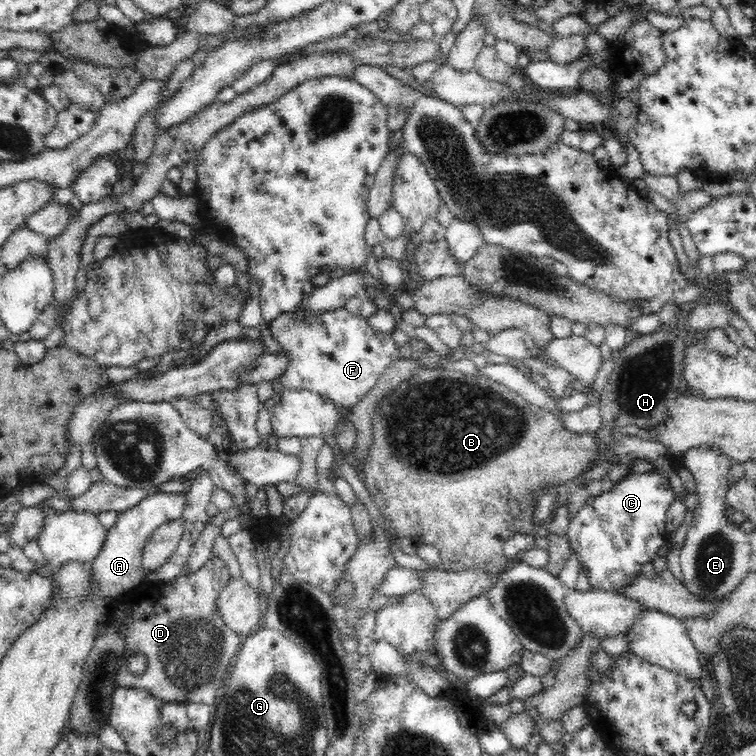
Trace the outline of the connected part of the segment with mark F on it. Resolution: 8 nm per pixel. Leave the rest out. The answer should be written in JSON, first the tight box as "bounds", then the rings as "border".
{"bounds":[268,307,400,408],"border":[[[338,307],[316,313],[311,317],[295,318],[288,323],[287,315],[280,315],[268,323],[270,334],[283,346],[289,356],[289,366],[280,376],[283,390],[306,390],[328,399],[344,408],[354,407],[380,380],[384,370],[400,359],[400,347],[396,346],[392,335],[376,332],[367,323],[366,318],[352,314],[346,307]]]}

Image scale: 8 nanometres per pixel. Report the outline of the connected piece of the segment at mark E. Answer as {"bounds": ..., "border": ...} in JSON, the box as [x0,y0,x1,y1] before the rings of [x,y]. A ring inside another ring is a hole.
{"bounds":[679,447,751,603],"border":[[[699,447],[690,450],[684,457],[685,467],[695,478],[696,493],[700,503],[693,511],[694,520],[687,526],[687,533],[681,547],[680,568],[682,580],[679,580],[690,594],[697,594],[705,600],[720,603],[727,595],[736,590],[736,586],[750,573],[751,549],[749,534],[736,525],[732,525],[725,516],[727,505],[725,498],[728,490],[728,470],[732,461],[720,455],[714,449]]]}

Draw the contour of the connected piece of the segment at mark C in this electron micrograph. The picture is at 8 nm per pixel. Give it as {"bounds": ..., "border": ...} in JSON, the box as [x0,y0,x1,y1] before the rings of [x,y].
{"bounds":[567,470,676,592],"border":[[[662,470],[629,471],[621,481],[606,487],[600,496],[578,509],[568,526],[567,537],[592,589],[618,592],[626,581],[641,574],[646,561],[654,560],[669,547],[666,512],[676,498]]]}

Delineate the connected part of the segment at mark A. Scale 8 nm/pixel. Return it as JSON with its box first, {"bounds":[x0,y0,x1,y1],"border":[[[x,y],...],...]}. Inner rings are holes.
{"bounds":[89,476,192,600],"border":[[[190,476],[188,479],[183,479],[185,488],[184,492],[182,494],[172,494],[169,492],[158,492],[152,494],[152,496],[146,496],[146,498],[143,498],[139,504],[136,504],[134,506],[134,509],[128,510],[127,512],[121,513],[119,515],[118,520],[114,523],[114,526],[112,528],[108,529],[108,534],[106,534],[106,540],[104,540],[104,546],[102,546],[102,550],[98,553],[98,556],[91,562],[91,587],[89,588],[89,596],[92,596],[93,594],[93,600],[104,600],[104,598],[120,598],[121,596],[125,595],[126,593],[129,593],[134,587],[137,587],[139,584],[145,583],[146,579],[146,570],[143,567],[142,564],[142,555],[143,555],[143,548],[144,545],[146,544],[146,541],[148,540],[148,537],[159,527],[162,526],[162,524],[170,522],[172,520],[180,519],[182,517],[182,514],[184,512],[184,508],[186,506],[186,502],[188,502],[188,484],[189,484],[189,479],[191,479],[192,476]]]}

